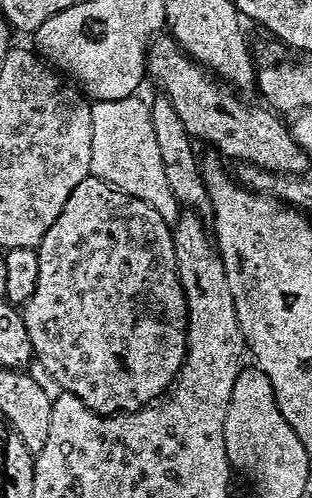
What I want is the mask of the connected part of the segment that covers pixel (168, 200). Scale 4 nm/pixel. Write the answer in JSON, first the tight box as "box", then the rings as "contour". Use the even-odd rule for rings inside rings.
{"box":[89,96,179,223],"contour":[[[137,96],[125,99],[94,101],[91,112],[91,164],[89,165],[92,177],[101,178],[110,182],[117,189],[130,194],[132,198],[143,200],[163,216],[168,223],[176,221],[179,213],[177,197],[169,191],[167,176],[163,176],[163,159],[159,156],[159,143],[155,140],[155,128],[149,119],[150,107],[140,102]]]}

